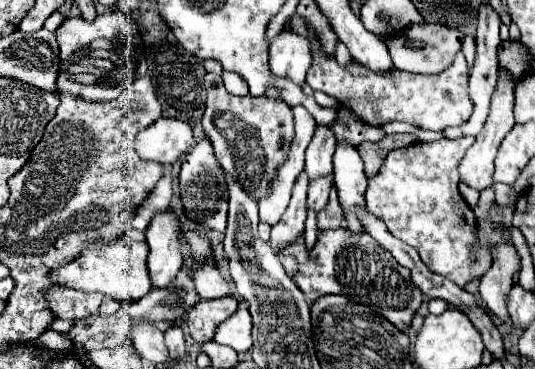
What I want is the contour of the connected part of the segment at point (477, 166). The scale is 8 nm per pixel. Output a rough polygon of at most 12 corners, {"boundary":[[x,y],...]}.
{"boundary":[[498,74],[490,114],[460,164],[472,188],[492,186],[494,158],[514,126],[514,80]]}

